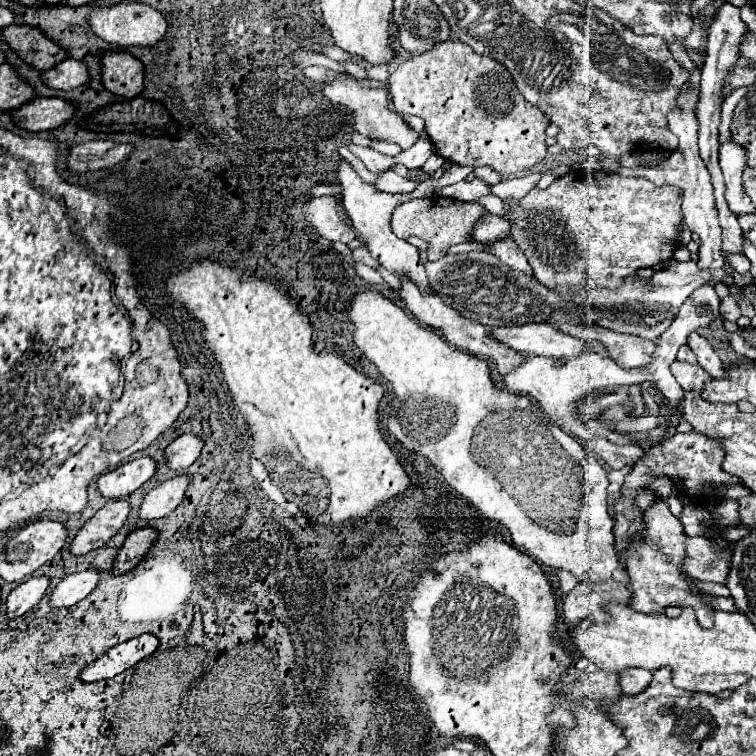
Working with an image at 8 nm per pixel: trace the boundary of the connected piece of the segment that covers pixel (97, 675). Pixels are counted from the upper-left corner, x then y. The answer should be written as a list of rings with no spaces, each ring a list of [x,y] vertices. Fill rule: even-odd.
[[[152,634],[136,636],[128,642],[122,642],[114,648],[110,648],[100,658],[96,658],[92,664],[88,664],[82,670],[80,680],[82,682],[98,682],[98,680],[114,678],[116,674],[132,668],[142,658],[150,656],[156,648],[158,648],[158,638],[156,636],[152,636]]]

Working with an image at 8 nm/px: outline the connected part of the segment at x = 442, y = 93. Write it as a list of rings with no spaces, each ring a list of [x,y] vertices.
[[[454,36],[448,38],[448,42],[438,42],[436,48],[412,56],[410,60],[392,68],[388,82],[390,92],[394,96],[396,112],[420,116],[424,120],[424,130],[434,146],[434,152],[438,152],[448,162],[474,168],[486,164],[494,168],[498,174],[508,176],[516,170],[528,170],[546,156],[544,130],[550,124],[546,114],[524,100],[512,76],[508,74],[508,70],[504,70],[504,66],[500,66],[500,62],[488,56],[474,54],[474,50],[470,50],[468,44],[460,42]]]

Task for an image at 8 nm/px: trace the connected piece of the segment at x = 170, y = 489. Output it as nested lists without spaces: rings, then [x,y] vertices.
[[[176,476],[172,480],[158,484],[144,496],[138,516],[142,520],[156,520],[170,514],[182,502],[184,492],[188,488],[188,480],[190,480],[188,476]]]

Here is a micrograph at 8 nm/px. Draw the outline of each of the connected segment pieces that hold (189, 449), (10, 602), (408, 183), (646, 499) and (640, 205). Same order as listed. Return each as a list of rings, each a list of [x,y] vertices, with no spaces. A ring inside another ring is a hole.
[[[182,434],[164,448],[166,466],[170,470],[184,470],[190,464],[194,464],[194,460],[200,456],[200,450],[202,450],[202,440],[198,436]]]
[[[32,576],[26,582],[18,584],[6,600],[6,618],[20,618],[24,612],[28,612],[32,606],[36,606],[40,602],[40,598],[46,594],[50,580],[46,576]]]
[[[388,170],[382,176],[378,176],[374,186],[376,186],[376,190],[388,192],[388,194],[412,194],[416,188],[416,182],[398,176],[394,170]]]
[[[640,490],[638,496],[636,496],[636,500],[634,500],[634,504],[636,504],[640,510],[646,510],[646,508],[650,508],[650,504],[652,504],[656,498],[658,498],[658,496],[656,496],[654,492],[650,492],[650,490]]]
[[[568,172],[560,178],[556,178],[548,188],[540,190],[538,186],[534,186],[524,198],[520,200],[510,200],[506,198],[504,200],[504,206],[506,206],[506,220],[512,224],[510,228],[510,236],[512,240],[518,244],[520,252],[528,258],[528,264],[532,266],[532,272],[534,272],[534,278],[544,284],[546,288],[552,288],[556,290],[558,294],[570,294],[570,292],[576,292],[576,290],[582,290],[588,282],[596,282],[598,286],[606,286],[606,288],[616,288],[624,282],[626,276],[632,276],[636,274],[636,270],[640,268],[648,268],[648,266],[656,266],[664,260],[670,260],[674,250],[676,250],[676,238],[678,238],[678,224],[682,220],[682,212],[680,212],[680,196],[678,196],[678,188],[676,186],[654,186],[652,182],[648,182],[646,178],[626,178],[626,176],[620,176],[620,174],[606,174],[606,172],[598,172],[598,174],[580,174],[580,172]]]

